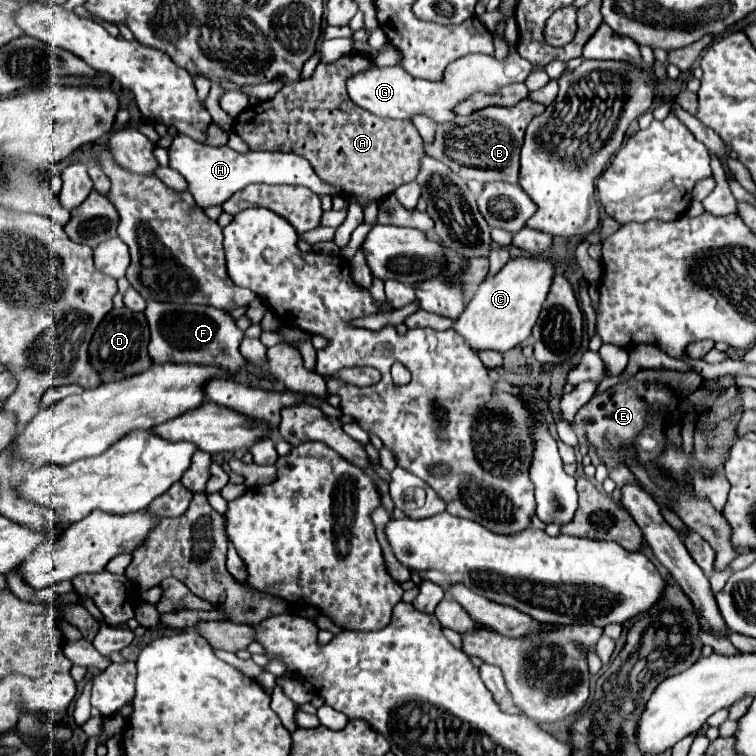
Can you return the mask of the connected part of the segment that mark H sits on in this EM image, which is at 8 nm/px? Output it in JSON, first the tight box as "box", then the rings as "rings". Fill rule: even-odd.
{"box":[168,136,338,210],"rings":[[[176,136],[168,148],[170,168],[184,176],[188,182],[188,192],[194,196],[196,204],[206,210],[210,206],[224,204],[234,192],[246,188],[254,182],[264,184],[290,184],[290,186],[306,186],[318,196],[336,196],[338,188],[322,182],[312,166],[294,152],[266,152],[266,150],[248,150],[244,154],[228,148],[228,146],[206,146],[196,144],[188,136]]]}

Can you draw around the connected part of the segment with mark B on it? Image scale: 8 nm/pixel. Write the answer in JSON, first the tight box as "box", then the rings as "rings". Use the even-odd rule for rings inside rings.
{"box":[426,98,544,184],"rings":[[[528,98],[520,100],[510,108],[484,108],[470,116],[458,116],[454,122],[444,124],[436,130],[434,144],[426,144],[426,154],[442,160],[450,170],[454,170],[464,180],[496,182],[506,180],[516,184],[520,172],[520,148],[524,144],[524,130],[530,120],[544,112],[542,104]],[[462,164],[462,166],[456,166]]]}

